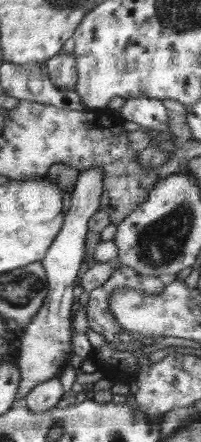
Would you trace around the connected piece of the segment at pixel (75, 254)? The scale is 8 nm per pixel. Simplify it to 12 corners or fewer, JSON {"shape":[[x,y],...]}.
{"shape":[[104,170],[79,173],[40,262],[47,295],[23,329],[18,399],[74,355],[71,310]]}

